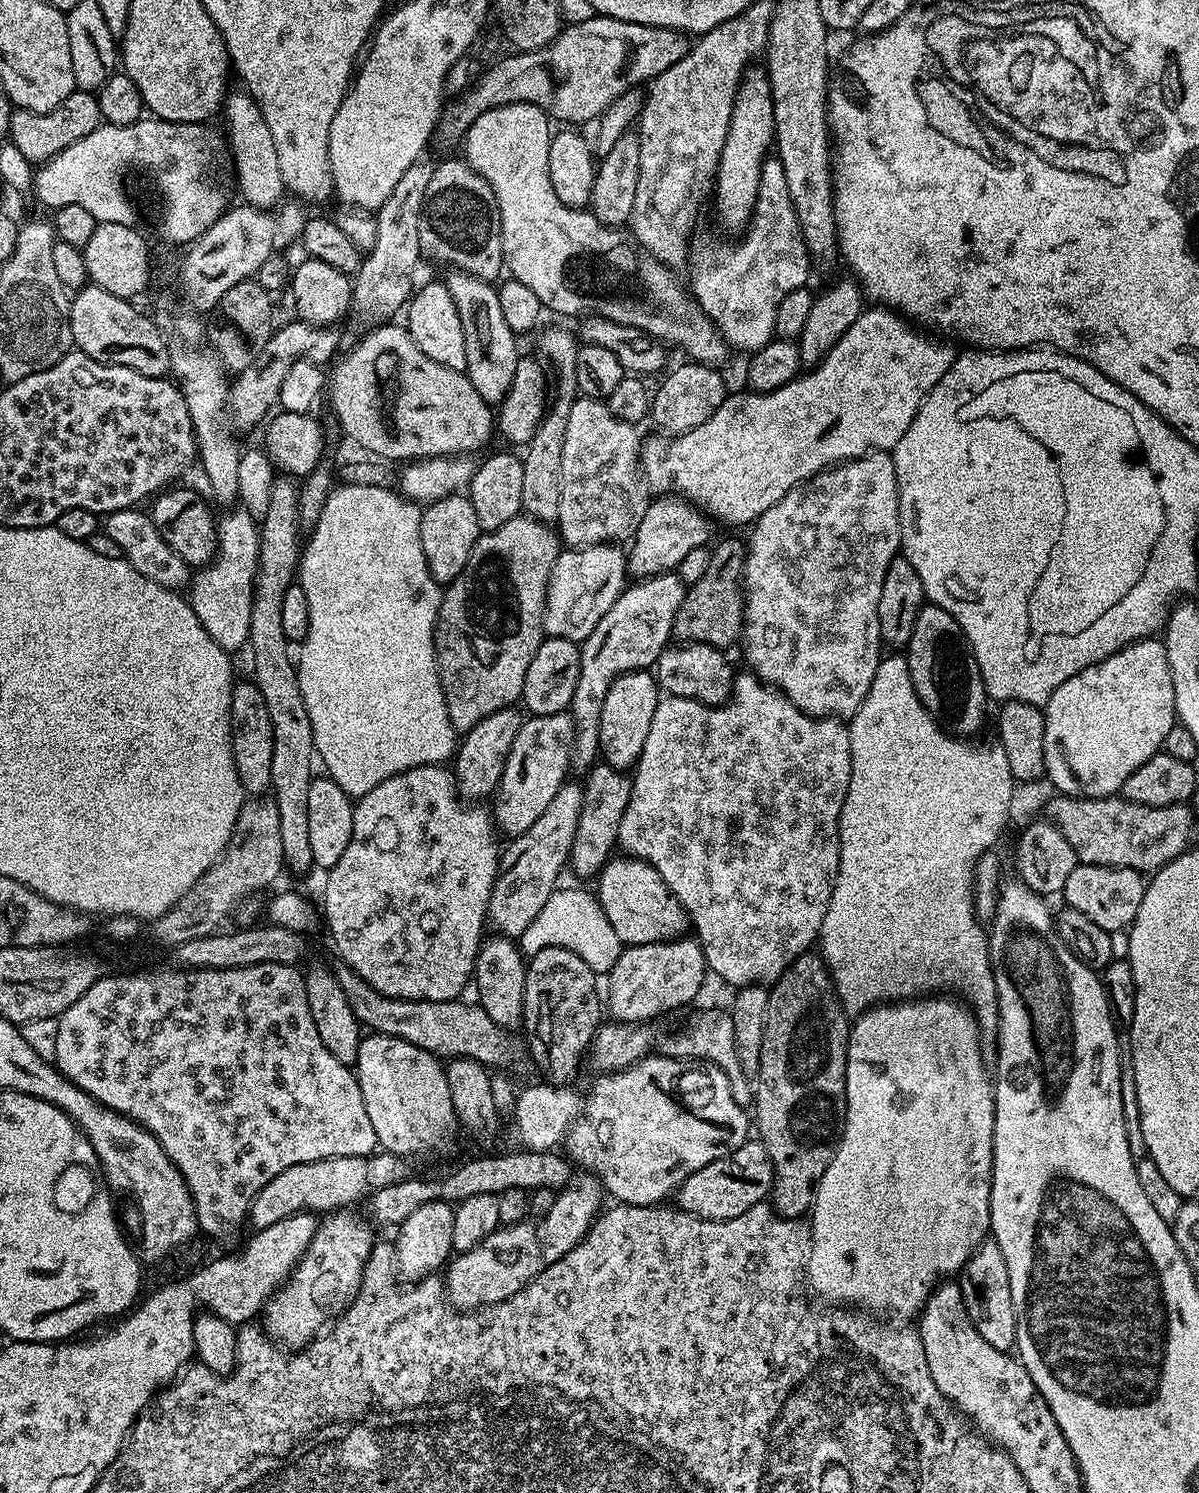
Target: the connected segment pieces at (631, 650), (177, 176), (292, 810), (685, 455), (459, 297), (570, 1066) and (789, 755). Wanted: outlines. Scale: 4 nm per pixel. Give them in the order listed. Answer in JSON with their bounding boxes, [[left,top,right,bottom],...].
[[570,571,686,770],[34,118,230,246],[247,474,314,871],[639,306,958,526],[442,270,522,406],[522,948,602,1085],[619,670,852,989]]

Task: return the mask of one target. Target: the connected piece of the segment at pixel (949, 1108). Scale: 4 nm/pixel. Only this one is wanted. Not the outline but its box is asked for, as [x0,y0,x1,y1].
[806,994,996,1318]

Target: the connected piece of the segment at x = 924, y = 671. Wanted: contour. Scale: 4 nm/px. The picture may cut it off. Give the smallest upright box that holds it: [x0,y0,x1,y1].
[906,603,990,738]

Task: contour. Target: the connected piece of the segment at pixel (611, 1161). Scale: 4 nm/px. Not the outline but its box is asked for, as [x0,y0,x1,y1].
[562,1054,749,1205]

